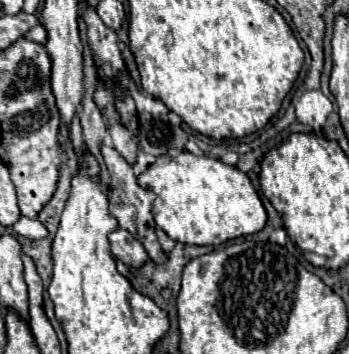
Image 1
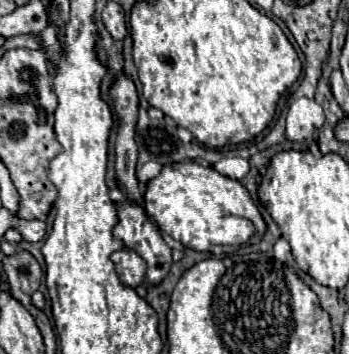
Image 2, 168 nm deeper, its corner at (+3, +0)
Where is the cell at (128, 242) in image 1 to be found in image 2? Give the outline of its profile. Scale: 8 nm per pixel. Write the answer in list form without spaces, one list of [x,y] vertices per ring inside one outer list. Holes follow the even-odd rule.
[[[121,248],[121,250],[111,254],[111,260],[113,260],[117,276],[121,278],[123,284],[135,288],[145,280],[145,268],[147,266],[145,266],[145,260],[135,250]]]

